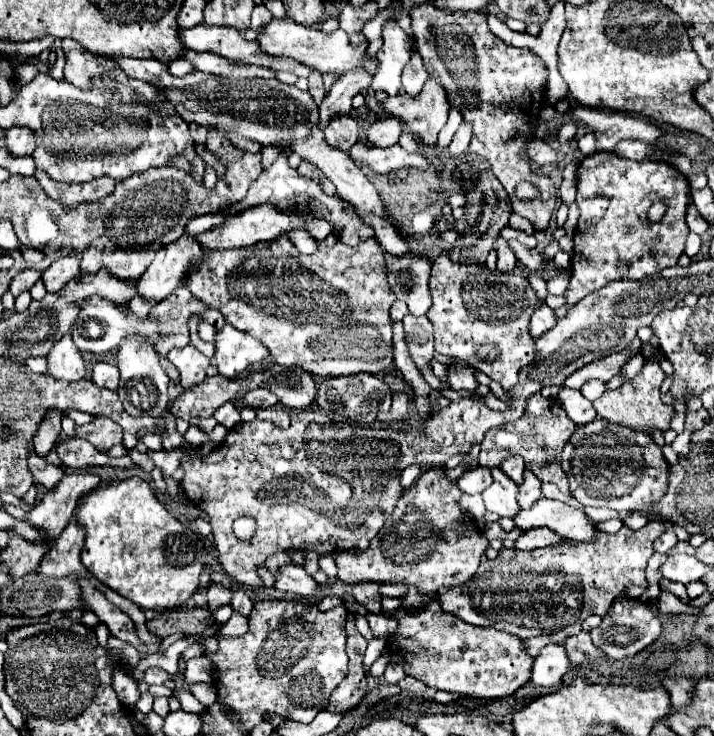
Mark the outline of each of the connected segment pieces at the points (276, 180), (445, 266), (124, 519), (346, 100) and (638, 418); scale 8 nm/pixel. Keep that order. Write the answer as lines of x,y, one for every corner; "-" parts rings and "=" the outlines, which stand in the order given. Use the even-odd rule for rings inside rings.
278,157
270,169
262,171
262,175
250,185
248,195
246,195
242,201
230,205
230,207
226,209
226,213
228,213
228,215
234,215
234,213
238,213
238,211
242,211
242,209
250,209
250,207
264,205
264,203
274,205
274,207
276,207
278,211
282,211
282,213
286,213
286,211
290,211
290,209
296,209
298,215
310,215
310,217
318,217
318,219
328,219
330,225
340,233
338,239
340,239
344,245
350,245
350,247
358,245
358,243
364,241
364,239
376,239
374,231
364,223
364,219
358,215
358,211
354,211
354,207
352,207
350,203
346,203
346,201
340,199
338,195
332,195
332,197
324,195
322,185
316,183
316,181
312,181
312,179
308,179
308,177
302,177
296,169
292,169
292,167
288,165
286,157
=
438,257
432,265
432,279
430,279
432,307
426,313
434,325
436,351
442,355
450,355
450,357
458,357
466,361
474,369
498,381
504,387
504,391
508,391
518,381
520,367
534,361
534,355
536,355
534,339
528,331
528,321
534,307
538,307
538,303
542,301
534,297
530,303
530,291
532,289
526,277
518,273
498,273
498,271
488,271
482,265
462,265
448,257
=
130,477
98,487
78,499
74,511
84,529
84,567
108,589
130,599
140,609
168,611
184,605
198,589
206,551
194,531
174,519
154,497
148,481
=
366,69
346,71
338,77
332,85
330,95
320,103
320,127
324,129
326,123
334,117
334,113
350,113
352,111
352,97
358,93
366,93
370,89
372,75
=
656,361
646,363
642,373
636,379
622,385
620,389
606,391
600,399
596,399
594,409
600,417
610,419
614,423
638,427
640,431
648,431
650,427
658,427
658,429
664,431
666,429
666,411
670,411
670,407
662,403
660,396
660,388
664,379
665,373
662,371
660,363
656,363

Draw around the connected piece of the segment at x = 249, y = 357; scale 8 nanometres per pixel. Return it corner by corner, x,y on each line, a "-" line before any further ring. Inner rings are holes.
224,325
218,331
214,337
214,347
216,353
210,363
218,367
218,373
228,379
238,377
250,365
260,363
268,357
268,351
262,347
262,343
230,325

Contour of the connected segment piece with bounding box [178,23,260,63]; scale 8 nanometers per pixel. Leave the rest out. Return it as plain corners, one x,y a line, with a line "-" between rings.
206,23
178,31
178,39
192,51
210,51
228,59
246,59
246,63
254,63
254,55
260,53
258,43
242,39
236,29
210,27

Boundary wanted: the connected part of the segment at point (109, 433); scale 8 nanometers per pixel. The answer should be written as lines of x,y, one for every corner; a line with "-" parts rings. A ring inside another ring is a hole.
96,415
88,425
76,427
76,437
90,441
98,451
106,453
112,445
122,443
122,427
110,417

